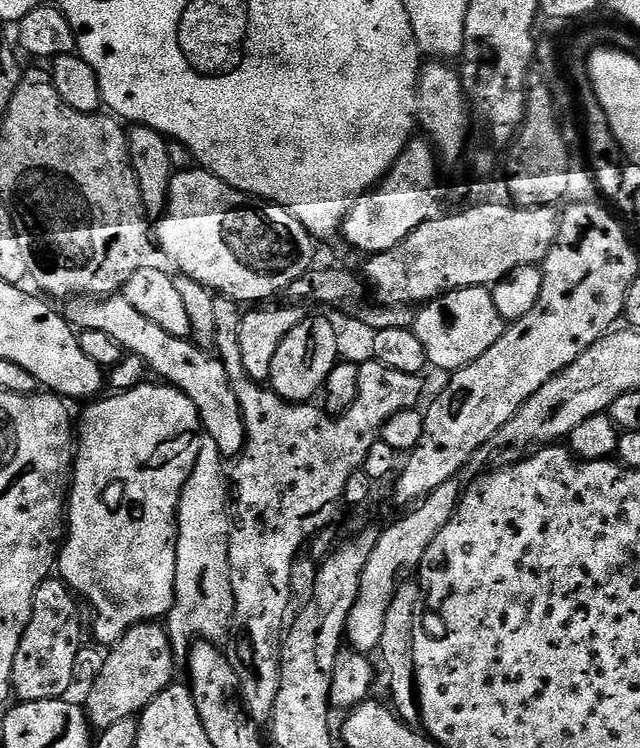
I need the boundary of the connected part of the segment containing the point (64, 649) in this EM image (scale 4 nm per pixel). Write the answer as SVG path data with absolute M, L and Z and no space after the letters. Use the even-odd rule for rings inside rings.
M49 578L43 580L38 586L38 590L34 594L34 602L32 603L32 613L30 614L30 622L26 626L26 630L22 634L22 642L18 642L18 654L14 654L14 670L12 671L12 691L17 701L29 704L30 702L42 702L43 700L62 700L69 695L68 691L72 688L72 679L76 676L76 659L80 656L80 608L76 605L77 597L71 588L59 578Z

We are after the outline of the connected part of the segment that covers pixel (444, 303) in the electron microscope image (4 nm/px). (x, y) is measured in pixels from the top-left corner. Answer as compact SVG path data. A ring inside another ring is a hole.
M487 287L447 292L437 300L429 300L414 316L414 331L418 342L422 342L429 365L436 370L444 364L457 364L465 368L486 354L486 350L490 350L498 338L502 338L505 327L506 322L498 314L498 306L494 306L494 298Z

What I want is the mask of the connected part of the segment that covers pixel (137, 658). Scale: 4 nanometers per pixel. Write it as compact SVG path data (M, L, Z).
M156 622L136 624L109 652L84 701L85 715L93 729L99 731L142 712L146 705L175 681L174 674L178 667L167 629Z

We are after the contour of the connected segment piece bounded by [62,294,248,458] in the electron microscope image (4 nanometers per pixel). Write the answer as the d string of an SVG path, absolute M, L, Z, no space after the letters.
M123 294L103 298L74 296L65 304L68 305L62 308L62 315L73 328L80 332L102 330L102 334L110 334L110 338L114 338L114 342L118 342L125 353L133 352L134 355L141 356L145 366L150 371L157 372L160 375L157 377L163 383L180 388L182 394L186 394L186 398L190 398L190 402L194 402L200 412L203 431L214 438L214 446L218 446L221 457L239 457L248 435L244 429L240 403L226 374L226 366L220 359L213 358L191 339L166 334L166 330L162 330L158 322L150 322L146 314L138 314L138 310L134 310L134 306L126 302Z

